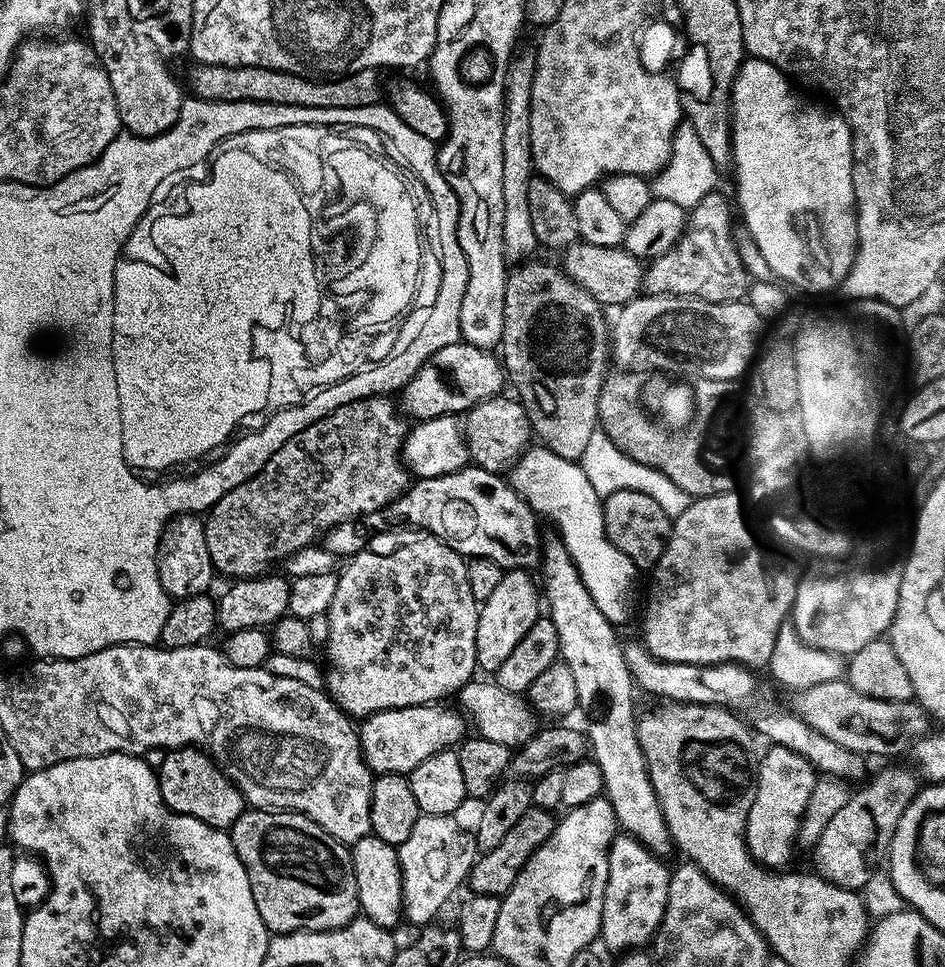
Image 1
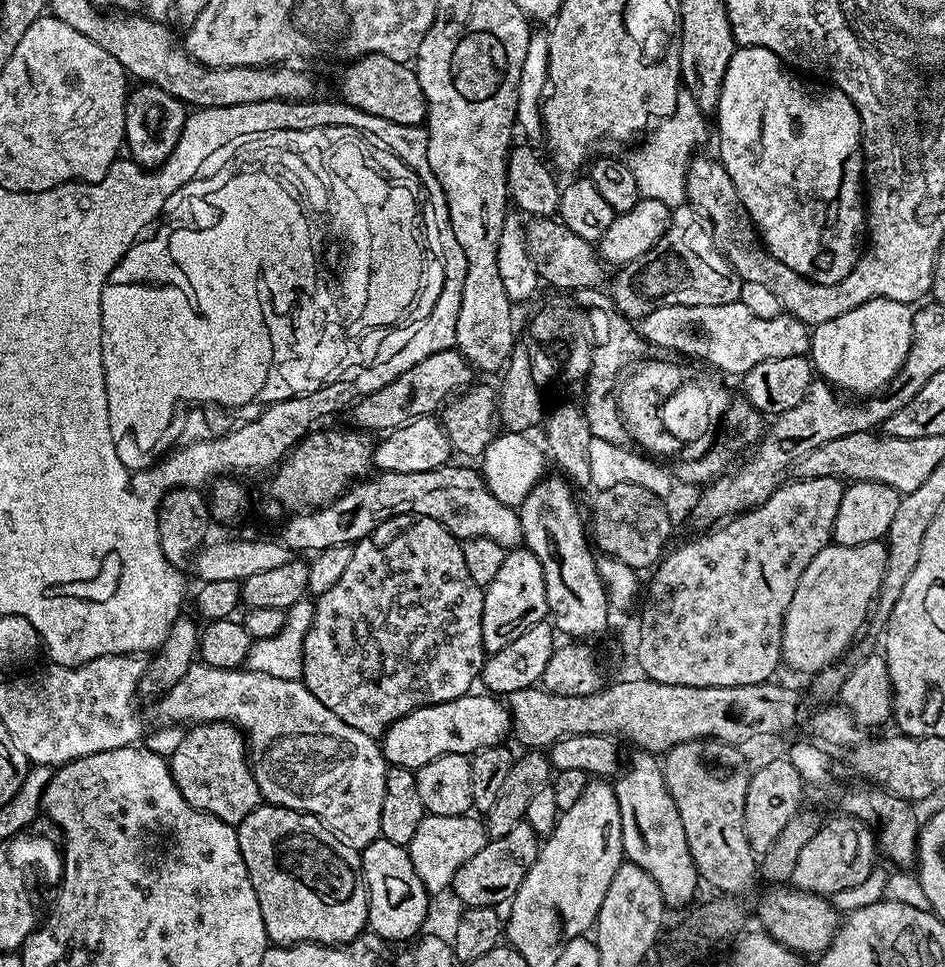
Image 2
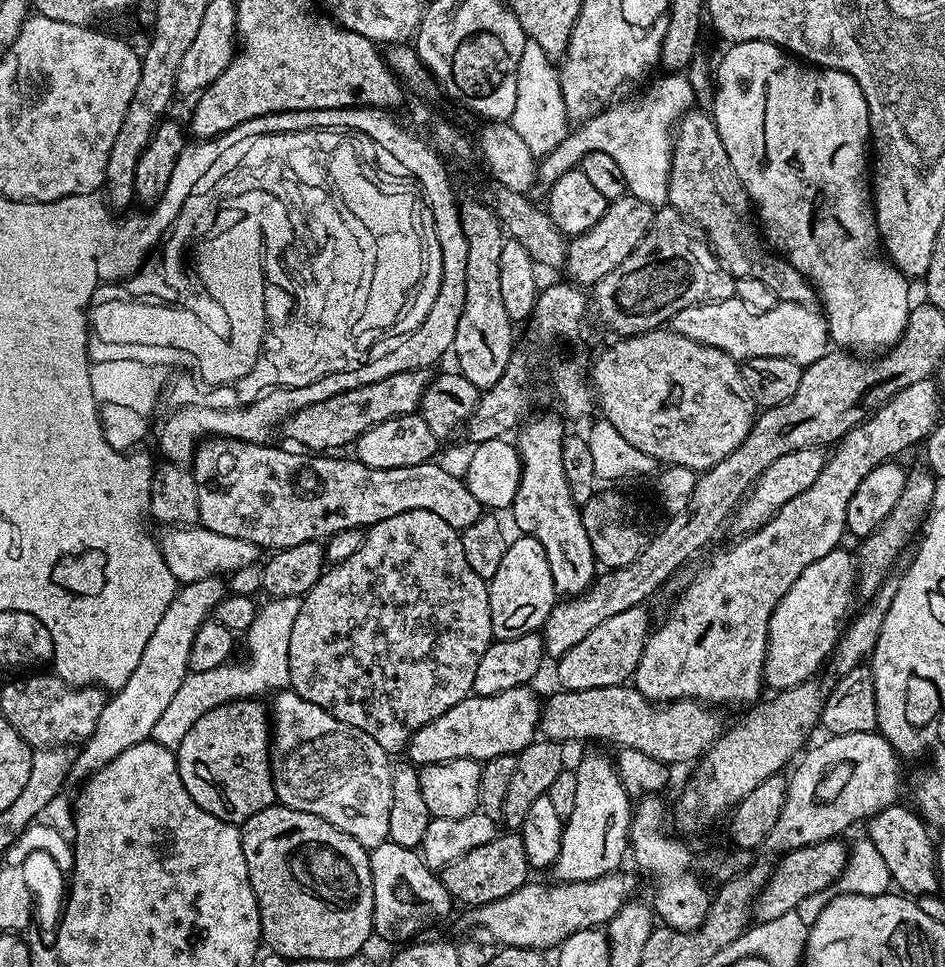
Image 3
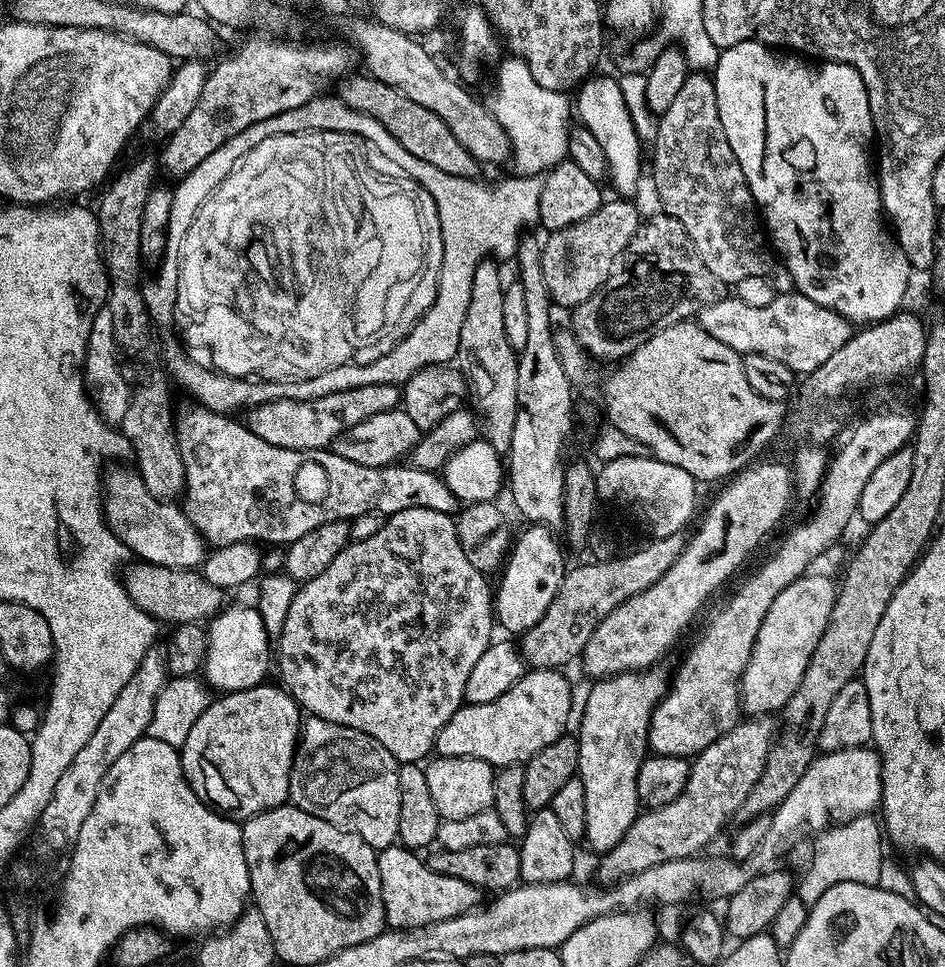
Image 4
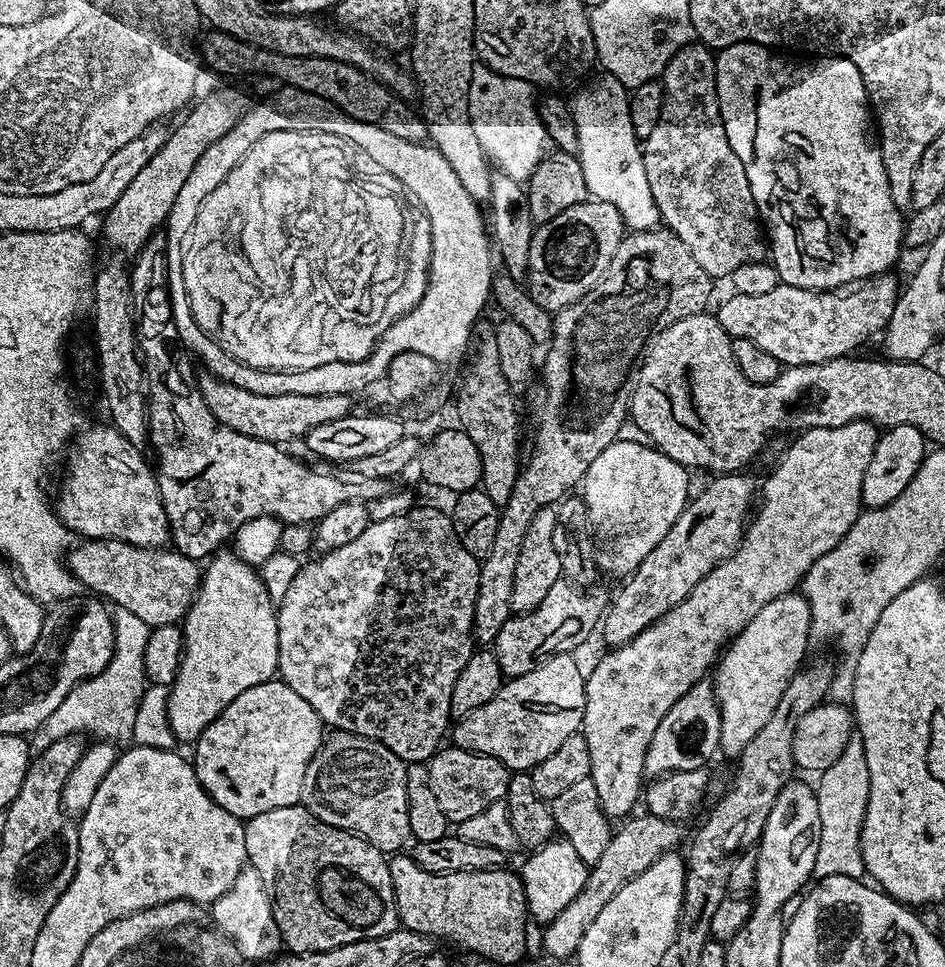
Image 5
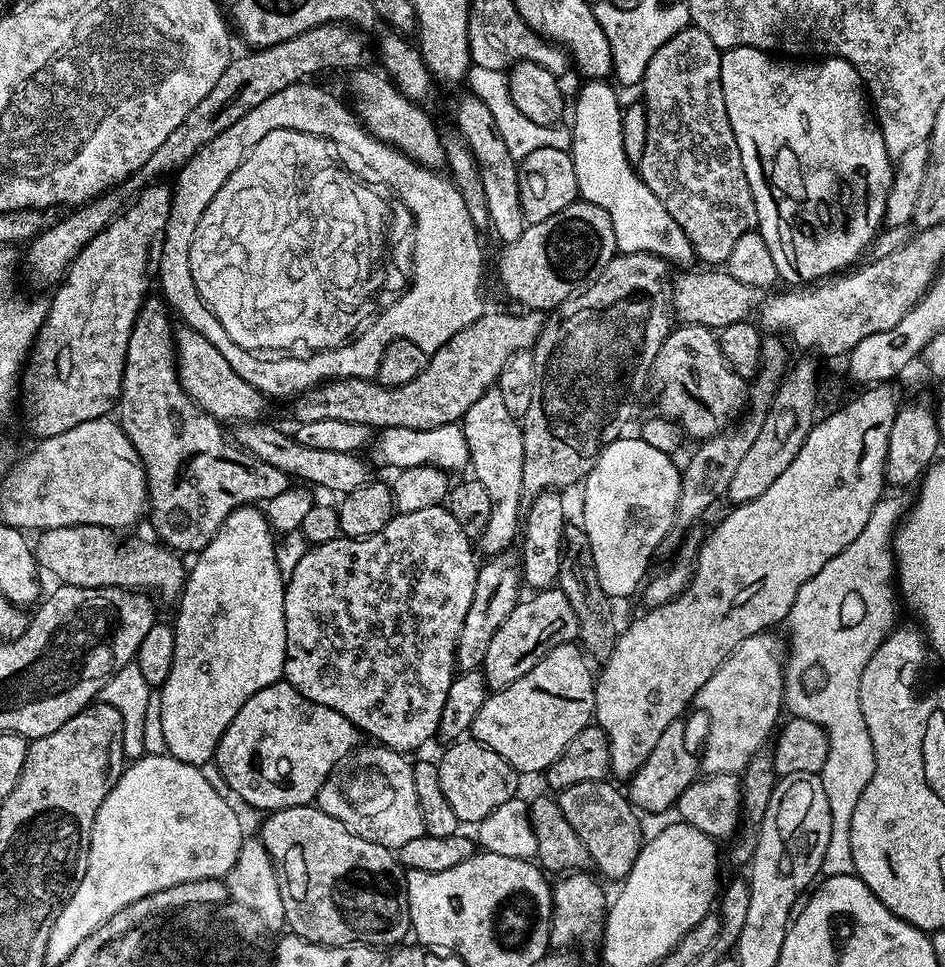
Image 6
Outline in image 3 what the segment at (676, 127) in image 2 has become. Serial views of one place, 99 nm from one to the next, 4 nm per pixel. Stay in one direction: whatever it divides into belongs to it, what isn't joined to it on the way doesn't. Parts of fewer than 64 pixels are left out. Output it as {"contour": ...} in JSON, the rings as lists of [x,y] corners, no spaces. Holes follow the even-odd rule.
{"contour":[[[664,74],[661,75],[661,80],[656,80],[652,85],[649,86],[648,89],[645,90],[644,93],[641,94],[637,100],[624,100],[621,104],[613,103],[611,106],[613,108],[608,108],[603,112],[603,110],[597,111],[595,114],[587,117],[583,121],[584,124],[581,128],[573,127],[571,131],[569,131],[568,135],[563,138],[562,142],[559,142],[558,146],[555,146],[554,150],[550,150],[547,156],[543,157],[539,161],[537,170],[536,170],[536,179],[538,181],[539,187],[541,189],[547,190],[551,188],[554,182],[558,182],[558,178],[562,178],[562,174],[566,174],[570,170],[574,170],[575,168],[579,168],[580,160],[582,158],[586,158],[586,154],[590,154],[591,152],[601,152],[602,154],[610,154],[610,158],[614,158],[614,162],[616,165],[622,169],[622,175],[626,177],[626,186],[628,187],[627,195],[633,196],[634,198],[638,198],[642,202],[646,202],[651,206],[654,210],[657,208],[665,207],[668,204],[668,187],[670,186],[670,166],[672,165],[672,138],[676,131],[677,124],[680,123],[680,119],[684,117],[684,115],[689,112],[689,110],[693,107],[692,104],[696,100],[696,92],[692,89],[692,84],[687,80],[687,75],[684,74]]]}

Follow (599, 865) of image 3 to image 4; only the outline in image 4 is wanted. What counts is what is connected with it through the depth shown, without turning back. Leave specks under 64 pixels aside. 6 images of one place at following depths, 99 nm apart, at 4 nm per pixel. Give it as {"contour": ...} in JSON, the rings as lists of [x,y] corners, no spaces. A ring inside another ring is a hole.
{"contour":[[[652,666],[647,670],[619,672],[617,676],[606,676],[595,681],[596,684],[588,692],[584,700],[584,717],[580,720],[580,757],[578,758],[578,775],[586,794],[586,818],[584,819],[584,840],[586,844],[603,854],[611,850],[622,840],[622,834],[630,830],[642,805],[638,798],[638,770],[649,751],[648,727],[652,721],[654,710],[664,693],[668,691],[669,677],[664,677],[660,666]]]}

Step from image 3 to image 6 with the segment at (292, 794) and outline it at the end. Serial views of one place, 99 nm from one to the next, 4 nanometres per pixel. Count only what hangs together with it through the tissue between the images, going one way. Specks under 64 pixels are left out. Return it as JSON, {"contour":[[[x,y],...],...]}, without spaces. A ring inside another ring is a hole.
{"contour":[[[361,746],[331,772],[315,803],[330,818],[338,818],[354,834],[393,850],[424,835],[418,790],[414,790],[413,761],[405,753],[383,746]]]}

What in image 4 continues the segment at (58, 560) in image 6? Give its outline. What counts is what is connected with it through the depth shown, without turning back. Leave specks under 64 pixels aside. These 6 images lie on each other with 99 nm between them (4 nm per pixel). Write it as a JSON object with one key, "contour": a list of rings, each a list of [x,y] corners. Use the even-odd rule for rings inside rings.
{"contour":[[[143,562],[134,564],[123,569],[124,588],[135,604],[157,622],[165,620],[168,626],[207,622],[225,607],[225,589],[206,582],[206,578],[199,571],[191,568],[171,568],[170,566],[158,566],[157,564],[145,564]]]}

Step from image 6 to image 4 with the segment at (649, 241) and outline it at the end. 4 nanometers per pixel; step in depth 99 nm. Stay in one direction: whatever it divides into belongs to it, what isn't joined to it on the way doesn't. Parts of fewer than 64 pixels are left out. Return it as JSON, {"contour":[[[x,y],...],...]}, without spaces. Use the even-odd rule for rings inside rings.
{"contour":[[[599,74],[593,75],[580,85],[575,96],[574,112],[577,117],[580,115],[579,123],[583,125],[583,127],[588,128],[590,134],[594,134],[594,138],[598,138],[598,142],[602,146],[602,150],[606,156],[606,162],[608,163],[607,179],[609,181],[612,180],[613,186],[620,191],[617,193],[619,193],[621,197],[631,197],[633,195],[631,192],[635,190],[636,183],[640,180],[640,144],[642,144],[642,142],[636,135],[636,127],[630,118],[628,107],[622,98],[619,79],[617,79],[615,75],[613,77],[599,76]]]}

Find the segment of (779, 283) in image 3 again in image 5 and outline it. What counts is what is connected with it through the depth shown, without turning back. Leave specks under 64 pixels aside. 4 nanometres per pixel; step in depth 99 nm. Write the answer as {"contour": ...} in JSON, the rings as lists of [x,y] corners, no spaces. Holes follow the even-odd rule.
{"contour":[[[698,44],[687,45],[665,64],[662,73],[663,106],[665,108],[692,108],[692,112],[700,112],[708,124],[664,124],[649,136],[643,137],[642,151],[646,182],[650,182],[650,194],[660,211],[660,219],[682,242],[686,242],[686,250],[694,254],[694,262],[702,266],[702,270],[710,278],[716,276],[731,277],[738,266],[760,262],[766,256],[766,244],[762,239],[762,221],[756,211],[756,203],[750,194],[750,182],[746,178],[746,170],[734,154],[730,142],[726,138],[724,123],[721,122],[720,103],[716,96],[715,57]]]}

